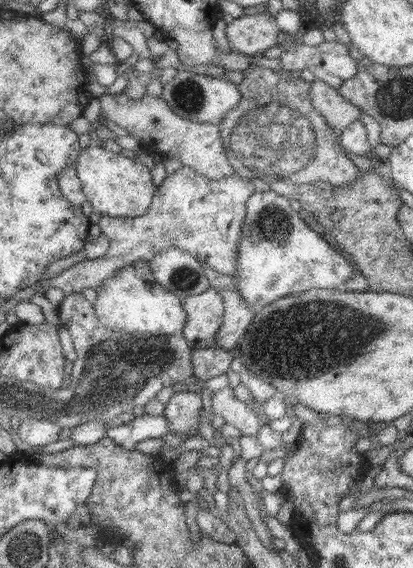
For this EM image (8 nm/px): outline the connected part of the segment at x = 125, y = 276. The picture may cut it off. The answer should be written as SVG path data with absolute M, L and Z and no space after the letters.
M138 260L126 268L120 268L106 280L101 280L94 289L93 311L100 325L108 330L170 336L184 328L186 319L181 307L182 299L154 280L146 260Z

